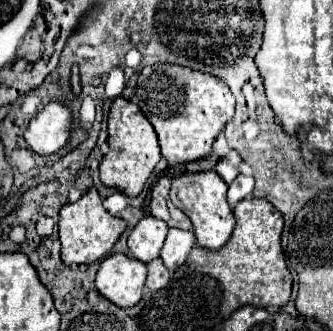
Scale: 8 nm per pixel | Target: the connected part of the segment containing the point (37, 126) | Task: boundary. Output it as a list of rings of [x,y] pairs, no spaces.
[[[49,102],[27,126],[25,140],[41,156],[51,156],[67,144],[71,128],[71,112],[59,102]]]

